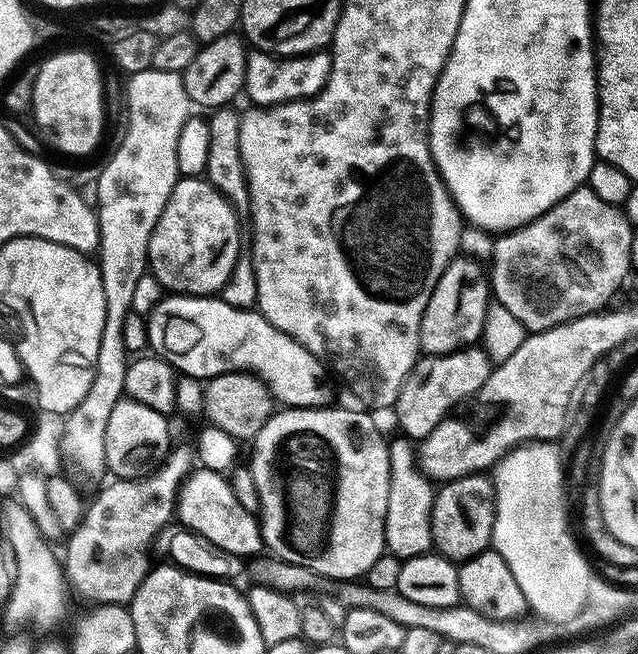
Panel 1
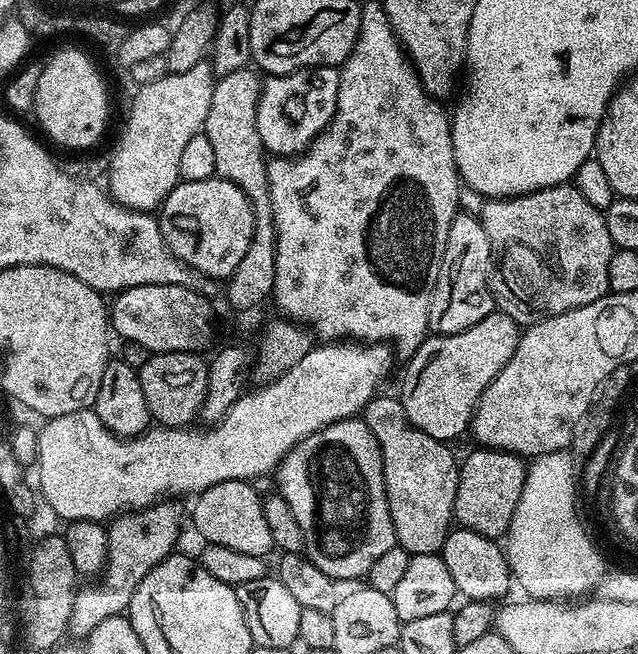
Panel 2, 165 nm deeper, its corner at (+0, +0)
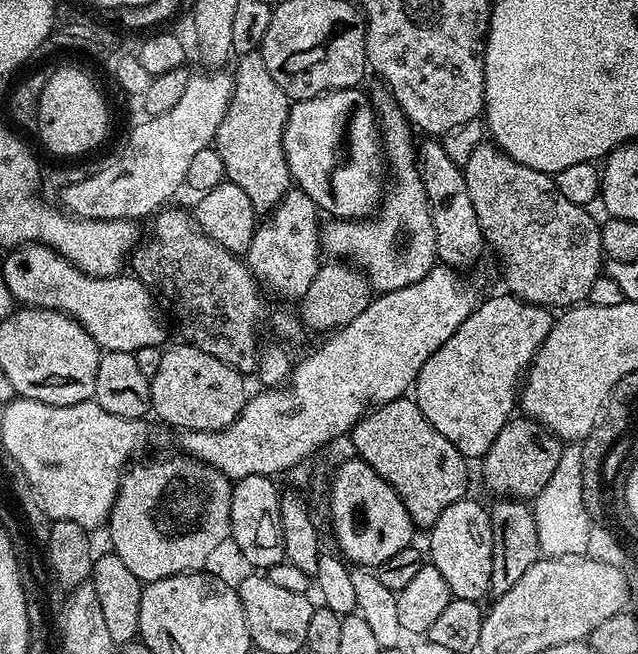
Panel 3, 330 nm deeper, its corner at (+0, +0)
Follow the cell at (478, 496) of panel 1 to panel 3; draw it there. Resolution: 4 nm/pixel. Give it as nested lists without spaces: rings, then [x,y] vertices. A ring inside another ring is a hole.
[[[510,419],[502,430],[498,430],[498,438],[494,438],[494,444],[482,458],[484,484],[493,492],[493,497],[535,501],[536,496],[542,494],[546,482],[550,482],[563,453],[564,444],[549,428],[543,428],[536,420]]]

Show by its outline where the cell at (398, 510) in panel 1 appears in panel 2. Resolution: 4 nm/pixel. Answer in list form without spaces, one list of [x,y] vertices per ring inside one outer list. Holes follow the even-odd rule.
[[[377,394],[363,410],[362,419],[367,428],[372,431],[382,454],[384,467],[384,489],[390,506],[390,518],[394,522],[394,534],[397,545],[405,548],[411,557],[443,553],[444,543],[454,524],[454,494],[458,494],[458,474],[460,466],[458,456],[451,452],[449,445],[442,440],[430,438],[422,430],[418,430],[406,418],[403,403],[395,395],[383,396]]]

